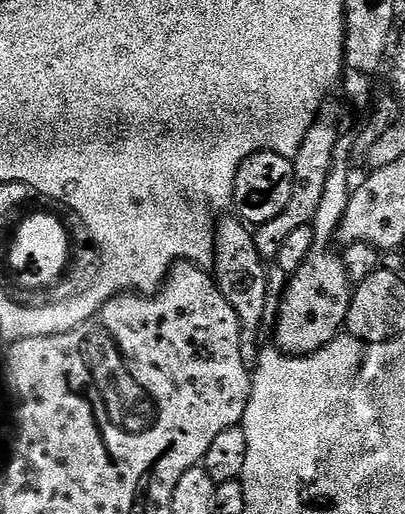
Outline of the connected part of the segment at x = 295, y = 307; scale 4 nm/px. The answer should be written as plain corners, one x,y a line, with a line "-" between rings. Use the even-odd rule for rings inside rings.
342,135
335,146
335,154
333,155
333,161
331,162
331,174
327,174
327,187
323,189
323,198
319,202
319,210
315,210
315,218
311,225
313,230
313,245
307,254
307,258
303,262
303,266
299,266
299,270
288,277
289,285
286,286
285,293
281,296
281,309
277,312
277,344
281,347
278,349
280,349
280,351
286,356
306,356
307,354
311,354
315,350
327,346
327,342
331,342
336,336
342,335
343,329
345,328
345,319
347,318
349,297
351,295
351,281
347,274
347,270
343,266
340,255
338,255
336,251
333,253
333,240
335,244
335,237
338,235
341,223
343,222
343,214
347,210
347,202
349,201
349,193
351,191
351,183
349,184
349,159
351,159
352,156
355,156
354,137
352,135

